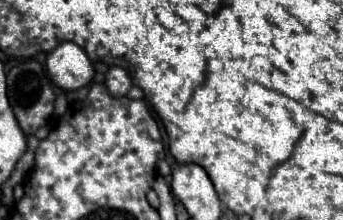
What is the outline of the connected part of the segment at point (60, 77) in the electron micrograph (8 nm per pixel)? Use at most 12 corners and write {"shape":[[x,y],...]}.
{"shape":[[73,42],[47,56],[47,72],[63,90],[83,88],[95,74]]}

